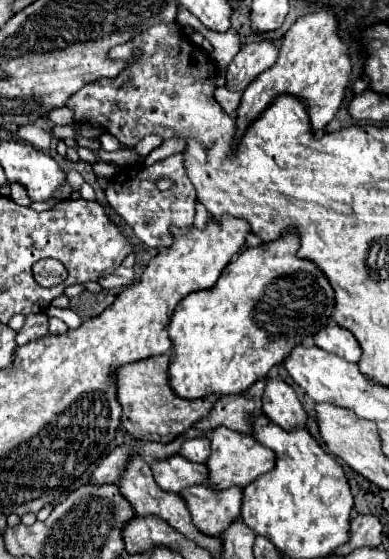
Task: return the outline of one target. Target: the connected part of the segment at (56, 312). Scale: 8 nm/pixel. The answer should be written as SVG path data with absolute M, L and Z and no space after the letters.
M50 306L48 310L46 310L46 314L48 316L56 316L56 318L60 318L68 328L78 328L80 326L80 316L78 314L74 314L72 310L68 310L68 308L56 308L56 306Z

